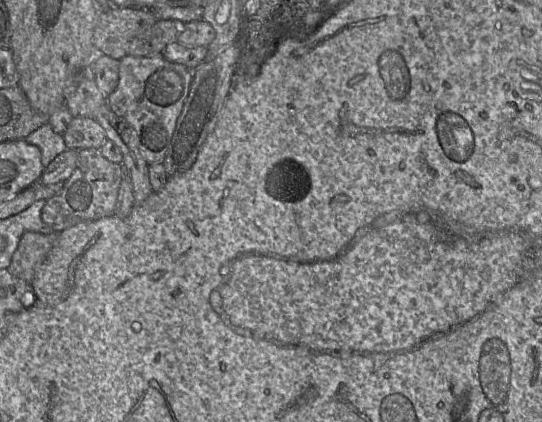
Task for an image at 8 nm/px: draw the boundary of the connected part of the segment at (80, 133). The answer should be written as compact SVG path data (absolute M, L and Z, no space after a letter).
M73 117L62 135L67 149L97 148L107 140L104 128L93 118Z

